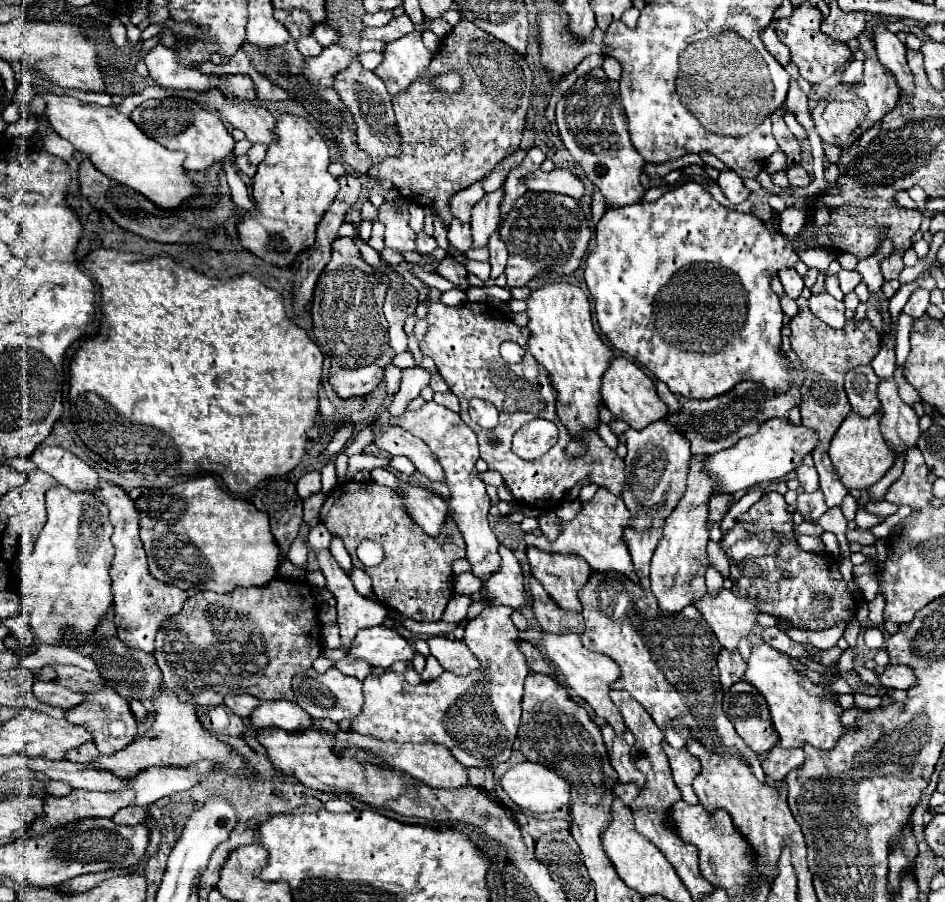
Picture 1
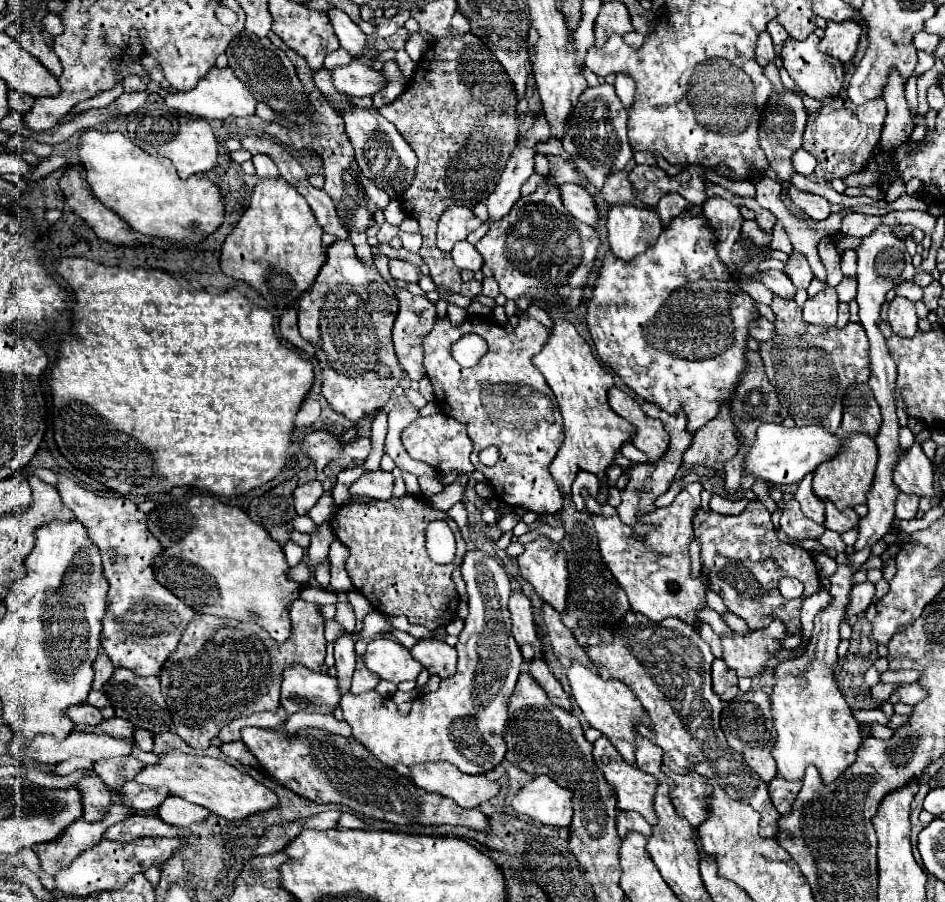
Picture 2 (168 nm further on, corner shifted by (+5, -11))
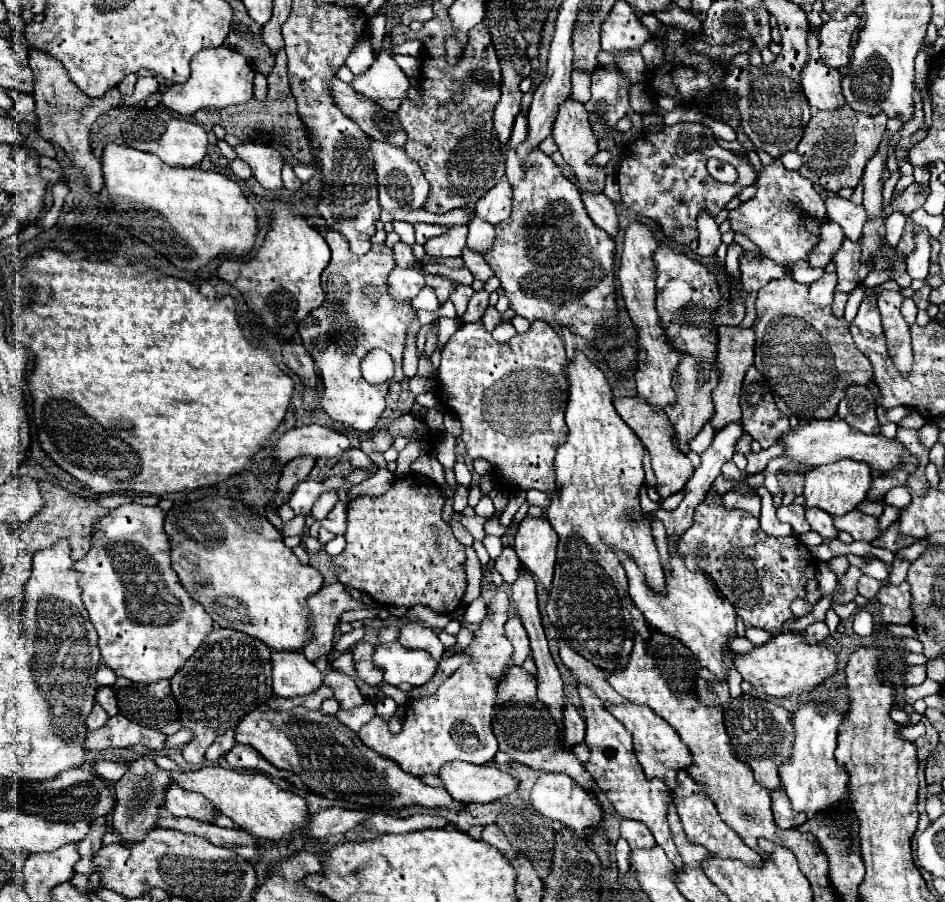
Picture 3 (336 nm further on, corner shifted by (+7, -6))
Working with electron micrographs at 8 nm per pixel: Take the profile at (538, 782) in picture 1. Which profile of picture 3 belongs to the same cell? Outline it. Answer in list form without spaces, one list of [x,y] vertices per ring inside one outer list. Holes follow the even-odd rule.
[[[542,773],[542,777],[536,781],[532,795],[530,795],[532,807],[542,813],[548,819],[560,821],[570,825],[574,831],[594,831],[600,827],[604,819],[604,811],[596,797],[592,797],[586,789],[582,789],[576,781],[572,781],[568,775],[558,773]]]

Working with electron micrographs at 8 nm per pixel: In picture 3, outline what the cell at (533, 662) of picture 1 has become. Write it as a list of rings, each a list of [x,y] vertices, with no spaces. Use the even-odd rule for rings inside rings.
[[[572,705],[564,707],[564,735],[566,741],[574,747],[584,741],[584,719],[578,715],[578,711]]]

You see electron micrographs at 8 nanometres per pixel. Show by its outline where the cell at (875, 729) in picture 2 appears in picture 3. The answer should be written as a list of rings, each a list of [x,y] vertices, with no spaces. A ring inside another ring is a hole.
[[[920,721],[918,725],[908,725],[908,727],[904,727],[902,731],[900,731],[902,735],[902,739],[908,739],[908,741],[916,741],[918,737],[922,737],[924,733],[926,733],[926,727],[924,727],[924,723]]]

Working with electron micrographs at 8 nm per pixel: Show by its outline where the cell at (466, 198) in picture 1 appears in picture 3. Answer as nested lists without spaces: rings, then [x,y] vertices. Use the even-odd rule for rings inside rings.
[[[454,225],[448,229],[448,233],[428,239],[424,245],[426,255],[430,257],[440,257],[440,259],[448,259],[448,257],[462,257],[462,249],[466,247],[466,225]]]

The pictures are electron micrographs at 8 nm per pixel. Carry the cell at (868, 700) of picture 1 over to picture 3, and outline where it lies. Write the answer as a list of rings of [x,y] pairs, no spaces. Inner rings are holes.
[[[908,667],[908,671],[904,673],[904,681],[906,685],[920,685],[926,681],[926,667]]]

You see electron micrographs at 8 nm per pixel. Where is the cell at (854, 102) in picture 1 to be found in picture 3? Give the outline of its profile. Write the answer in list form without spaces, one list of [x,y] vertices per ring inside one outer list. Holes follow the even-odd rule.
[[[848,105],[836,109],[836,111],[816,111],[808,123],[806,135],[798,143],[798,153],[806,157],[806,163],[798,169],[798,173],[806,179],[810,179],[814,185],[820,185],[826,191],[840,191],[842,187],[856,187],[862,179],[864,167],[874,157],[874,151],[878,151],[878,145],[882,141],[884,129],[886,129],[888,117],[884,113],[876,117],[868,117],[866,113],[852,111]],[[824,131],[826,143],[814,137],[814,133]]]

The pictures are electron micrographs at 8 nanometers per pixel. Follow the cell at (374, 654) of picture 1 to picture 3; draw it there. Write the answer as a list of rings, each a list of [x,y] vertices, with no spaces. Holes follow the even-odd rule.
[[[398,641],[376,645],[374,661],[384,669],[384,681],[390,685],[410,683],[412,687],[424,685],[438,669],[438,661],[420,649],[406,649]]]

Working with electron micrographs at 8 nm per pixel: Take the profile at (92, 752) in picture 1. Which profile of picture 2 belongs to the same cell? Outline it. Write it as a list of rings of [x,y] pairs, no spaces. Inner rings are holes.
[[[88,770],[86,776],[82,776],[76,782],[76,788],[80,790],[86,820],[88,822],[98,820],[104,814],[106,806],[110,806],[112,802],[110,790],[104,786],[104,782],[100,782],[100,776],[94,770]]]

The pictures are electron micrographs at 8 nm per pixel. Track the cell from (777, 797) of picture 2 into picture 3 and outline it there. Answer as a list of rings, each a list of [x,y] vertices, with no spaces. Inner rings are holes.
[[[782,789],[772,791],[772,811],[774,811],[774,821],[778,827],[782,829],[794,829],[798,825],[802,825],[806,821],[804,813],[796,813],[790,805],[790,799],[786,797],[786,793]]]

